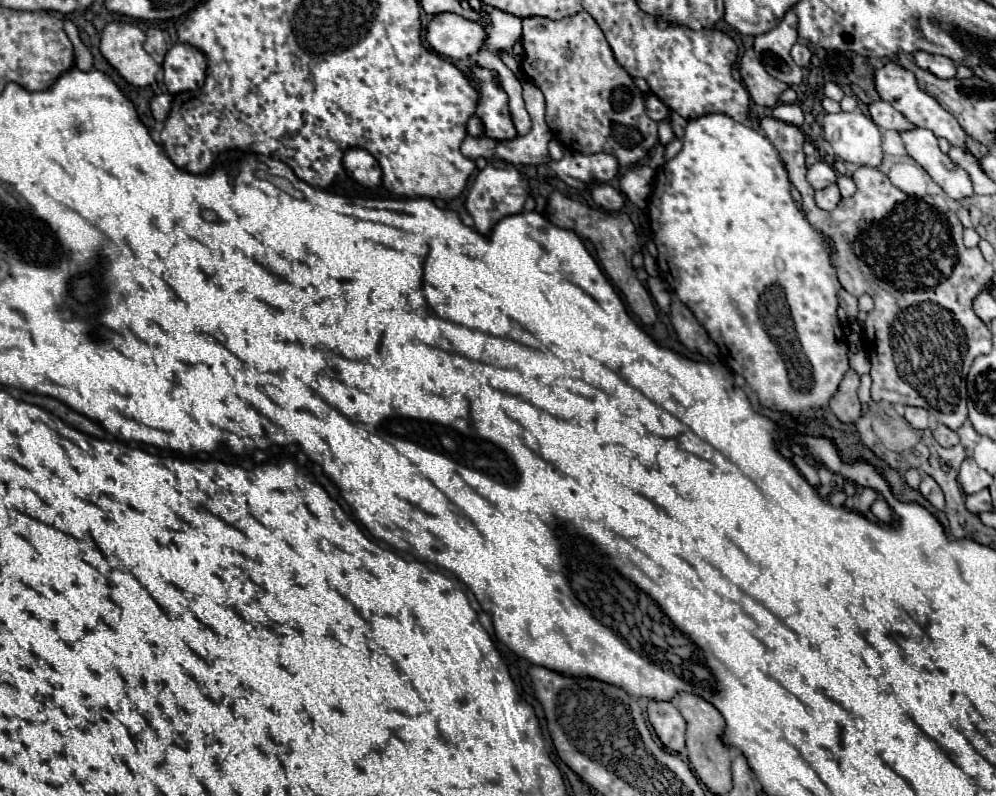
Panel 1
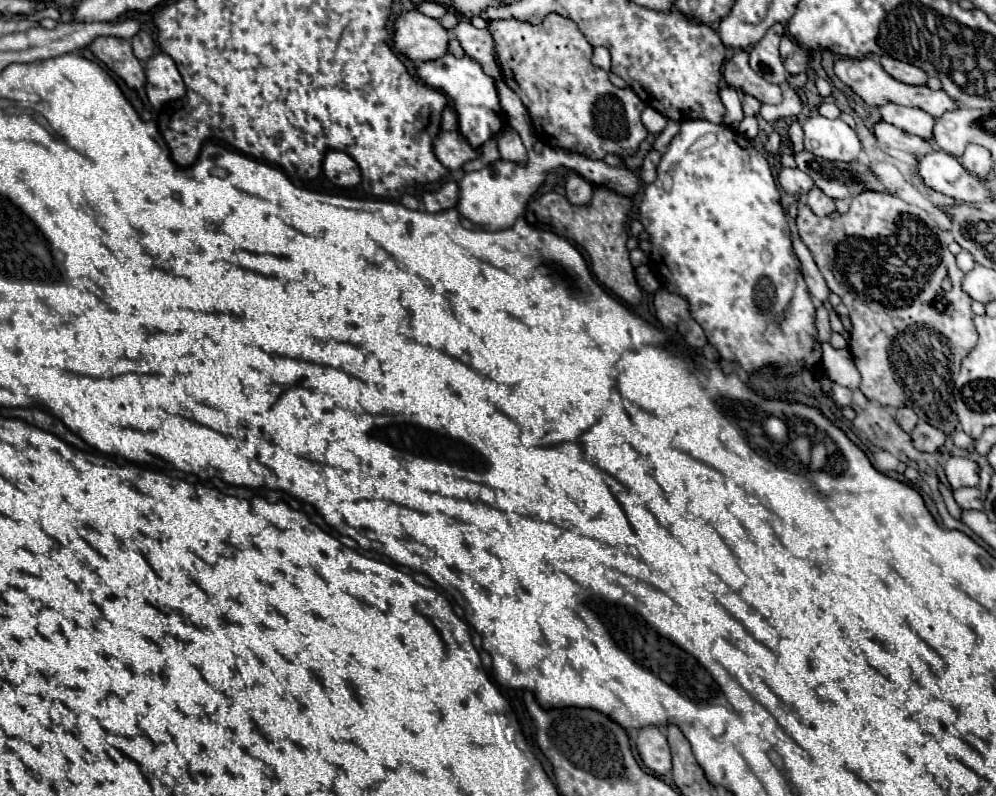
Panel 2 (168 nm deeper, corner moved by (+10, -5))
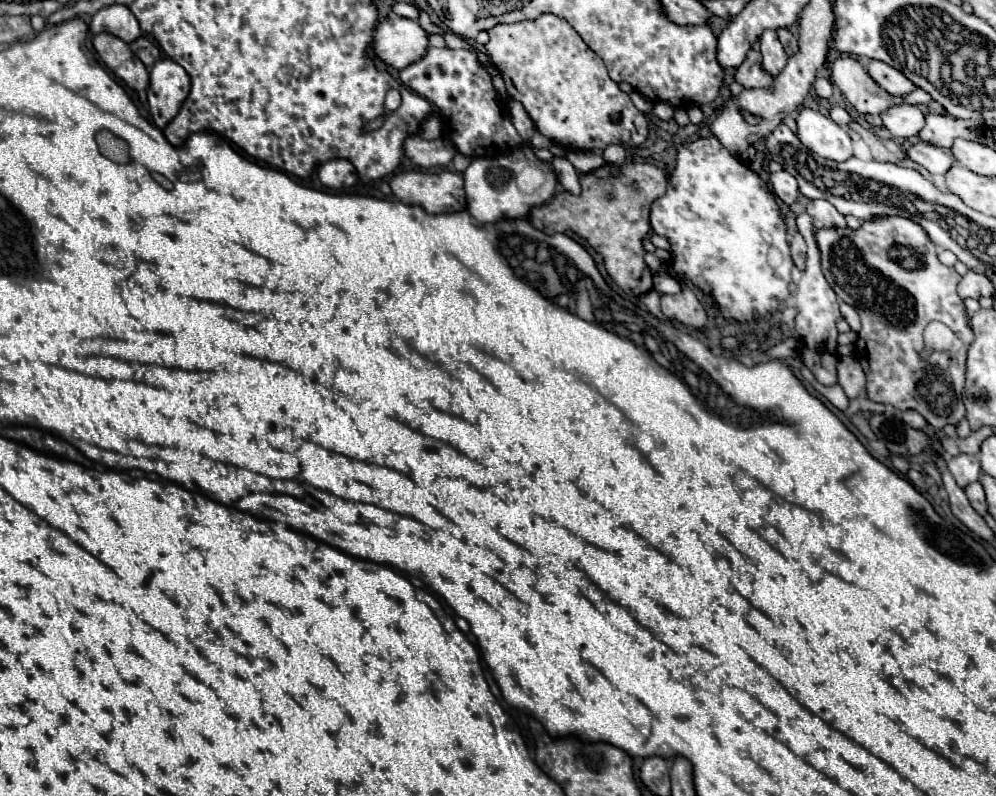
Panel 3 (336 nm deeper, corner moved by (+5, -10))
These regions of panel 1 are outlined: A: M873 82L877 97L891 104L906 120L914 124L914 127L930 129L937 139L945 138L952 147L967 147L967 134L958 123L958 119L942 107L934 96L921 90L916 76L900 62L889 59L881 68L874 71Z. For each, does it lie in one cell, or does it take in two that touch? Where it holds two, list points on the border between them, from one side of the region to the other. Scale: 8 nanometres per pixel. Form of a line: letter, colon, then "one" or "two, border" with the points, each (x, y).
A: one

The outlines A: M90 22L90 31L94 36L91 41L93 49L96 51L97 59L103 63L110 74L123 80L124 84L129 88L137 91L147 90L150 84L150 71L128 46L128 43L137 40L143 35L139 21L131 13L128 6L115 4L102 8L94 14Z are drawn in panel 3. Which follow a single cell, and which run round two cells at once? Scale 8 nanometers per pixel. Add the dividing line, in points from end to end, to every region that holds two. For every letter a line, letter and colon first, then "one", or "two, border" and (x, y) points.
A: two, border (94, 37), (101, 32), (111, 33), (127, 43)

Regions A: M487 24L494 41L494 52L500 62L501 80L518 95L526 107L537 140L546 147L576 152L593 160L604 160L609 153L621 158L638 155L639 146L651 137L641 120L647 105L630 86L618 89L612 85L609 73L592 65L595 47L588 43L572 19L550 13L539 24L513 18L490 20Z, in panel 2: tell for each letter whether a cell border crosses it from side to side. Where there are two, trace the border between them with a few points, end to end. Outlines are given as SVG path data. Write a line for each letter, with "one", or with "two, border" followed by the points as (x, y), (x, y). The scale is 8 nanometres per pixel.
A: one

